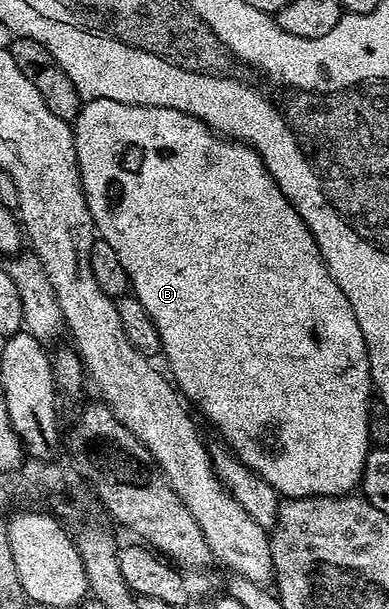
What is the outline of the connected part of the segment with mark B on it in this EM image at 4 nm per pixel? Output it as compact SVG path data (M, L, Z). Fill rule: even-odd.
M92 99L83 102L82 112L73 120L72 126L82 188L90 206L90 216L94 218L95 232L108 241L112 249L116 249L116 257L130 278L132 294L152 317L156 333L160 333L161 354L166 355L169 374L177 390L191 404L194 402L198 406L197 414L202 414L222 434L226 442L223 444L237 455L238 460L268 481L279 496L299 499L313 495L351 494L361 484L364 461L372 449L368 433L372 380L364 333L360 333L356 313L352 313L352 305L348 297L344 297L344 289L336 285L308 225L304 225L300 213L296 213L288 197L284 197L257 151L247 143L227 139L211 131L209 125L195 115L167 107L141 107Z

